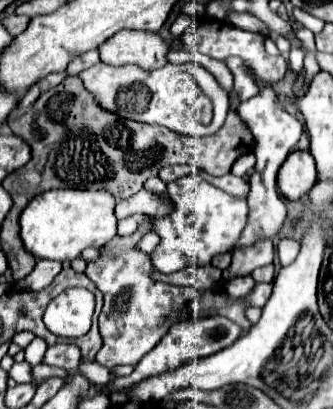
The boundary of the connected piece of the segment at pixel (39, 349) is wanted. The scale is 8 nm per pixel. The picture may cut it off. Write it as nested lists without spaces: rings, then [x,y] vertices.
[[[34,339],[26,349],[24,349],[24,355],[26,355],[26,361],[30,363],[30,365],[38,365],[40,361],[42,361],[42,357],[44,357],[44,353],[46,353],[46,341],[44,339]]]

